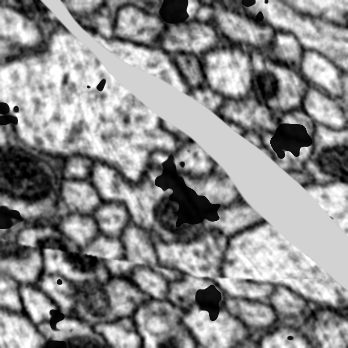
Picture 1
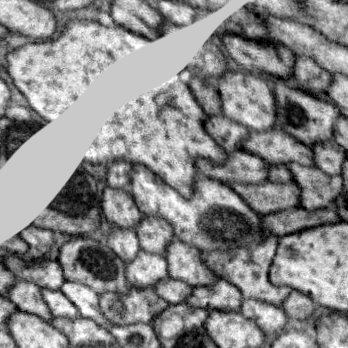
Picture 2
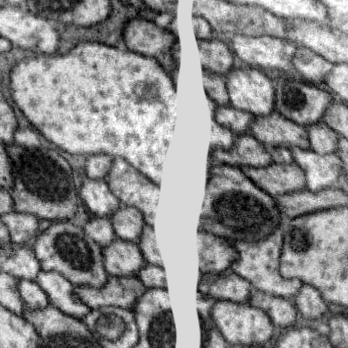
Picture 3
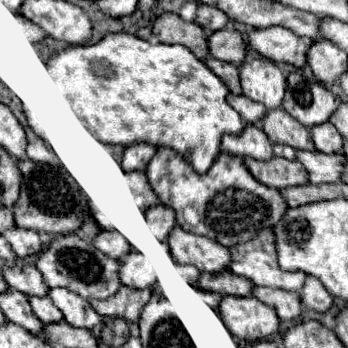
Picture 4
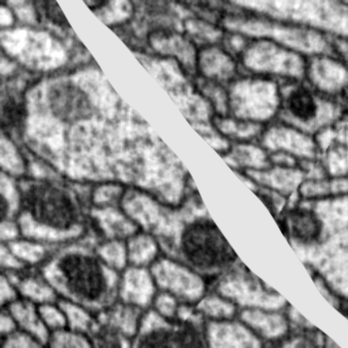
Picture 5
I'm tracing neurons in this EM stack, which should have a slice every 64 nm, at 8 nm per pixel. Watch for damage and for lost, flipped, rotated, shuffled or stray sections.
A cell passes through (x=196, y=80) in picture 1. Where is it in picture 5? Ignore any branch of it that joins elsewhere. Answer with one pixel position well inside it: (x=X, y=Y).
(x=214, y=93)

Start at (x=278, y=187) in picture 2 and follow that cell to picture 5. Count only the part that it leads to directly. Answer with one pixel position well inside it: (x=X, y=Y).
(x=284, y=180)

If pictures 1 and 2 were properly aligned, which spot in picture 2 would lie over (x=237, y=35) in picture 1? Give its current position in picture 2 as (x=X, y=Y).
(x=242, y=56)

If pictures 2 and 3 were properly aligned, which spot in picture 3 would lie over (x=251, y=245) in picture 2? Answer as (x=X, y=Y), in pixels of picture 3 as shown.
(x=257, y=228)

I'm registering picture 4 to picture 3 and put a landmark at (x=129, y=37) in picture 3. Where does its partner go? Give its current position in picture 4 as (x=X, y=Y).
(x=153, y=27)

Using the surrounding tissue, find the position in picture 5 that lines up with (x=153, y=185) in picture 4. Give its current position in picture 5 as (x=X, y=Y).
(x=124, y=212)

